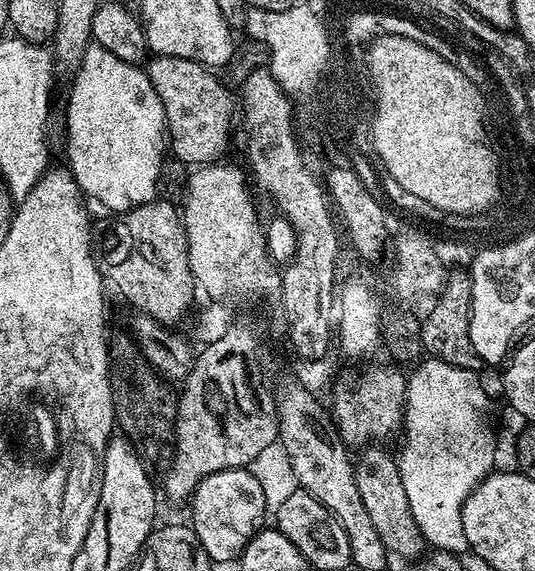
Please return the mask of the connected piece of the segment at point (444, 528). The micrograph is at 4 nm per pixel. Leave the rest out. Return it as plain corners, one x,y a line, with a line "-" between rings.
425,358
420,361
414,367
414,372
411,371
408,373
407,379
405,381
405,419
403,421
403,437
405,436
405,445
401,448
401,456
399,452
399,459
397,460
397,465
399,466
399,470
401,471
401,477
403,478
403,490
407,490
407,506
411,506
411,518
415,518
415,526
419,526
419,530
423,534
423,538
425,539
426,545
430,549
440,550
443,552
451,552
454,554
463,554
469,552
469,543
467,542
467,534
463,534
463,514
461,511
463,510
463,506
465,505
465,500
468,496
473,492
473,489
477,487
478,484
481,483
482,480
485,479
486,476
490,475
494,471
495,465
493,465
493,432
489,429
489,424
485,421
485,411
489,408
489,396
485,393
485,388
481,385
480,375
477,372
472,372
471,370
467,370
466,368
460,368
459,366
451,366
447,362
443,362
442,360
434,360
432,358

